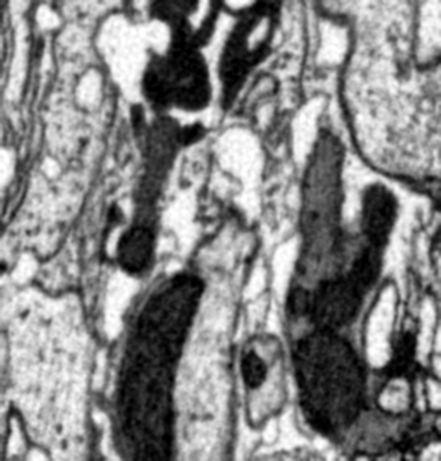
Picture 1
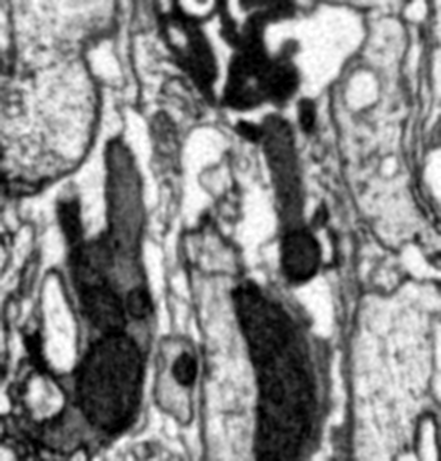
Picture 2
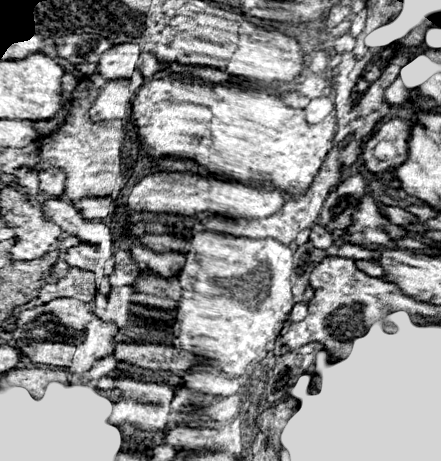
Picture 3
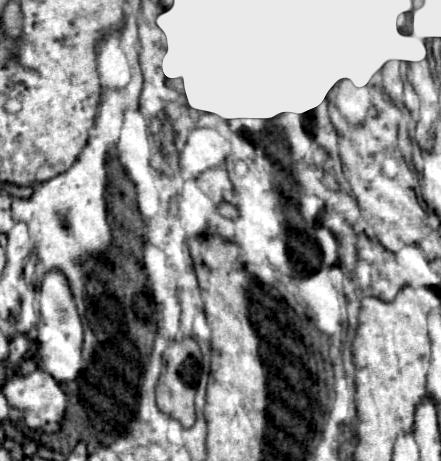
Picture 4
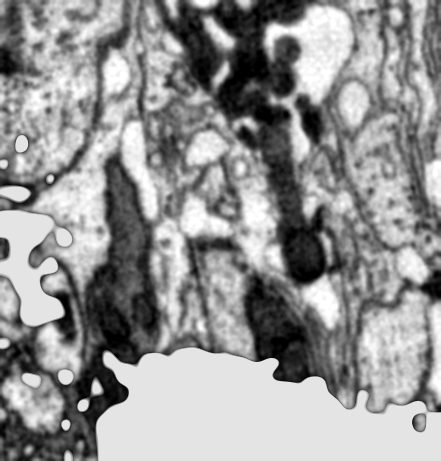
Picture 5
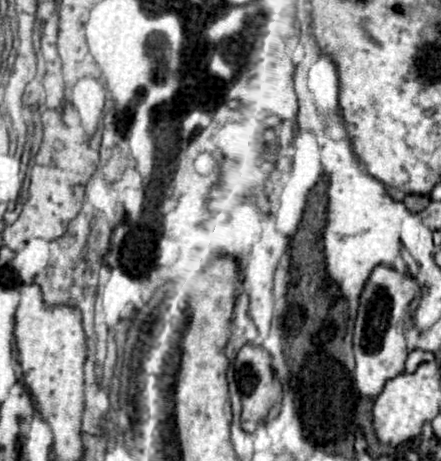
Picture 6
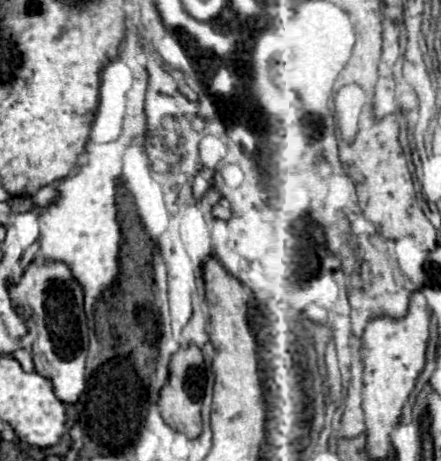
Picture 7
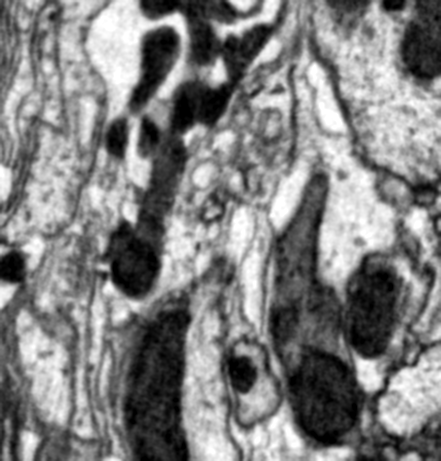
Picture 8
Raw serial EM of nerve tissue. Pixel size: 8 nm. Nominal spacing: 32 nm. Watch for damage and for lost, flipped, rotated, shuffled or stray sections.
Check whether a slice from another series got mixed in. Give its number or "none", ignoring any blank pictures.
3

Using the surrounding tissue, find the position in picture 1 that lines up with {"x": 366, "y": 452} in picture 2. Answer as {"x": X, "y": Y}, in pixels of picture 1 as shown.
{"x": 73, "y": 445}

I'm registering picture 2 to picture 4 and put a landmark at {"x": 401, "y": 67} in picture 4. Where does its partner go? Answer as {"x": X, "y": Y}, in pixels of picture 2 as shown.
{"x": 420, "y": 60}

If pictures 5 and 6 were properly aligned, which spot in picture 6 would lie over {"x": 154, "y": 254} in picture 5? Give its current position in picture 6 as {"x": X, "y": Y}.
{"x": 285, "y": 260}

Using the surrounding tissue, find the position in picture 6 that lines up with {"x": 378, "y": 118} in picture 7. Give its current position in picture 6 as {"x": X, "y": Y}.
{"x": 61, "y": 116}

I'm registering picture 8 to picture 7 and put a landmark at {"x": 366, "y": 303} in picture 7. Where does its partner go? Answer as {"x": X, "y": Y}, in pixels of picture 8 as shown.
{"x": 74, "y": 301}

